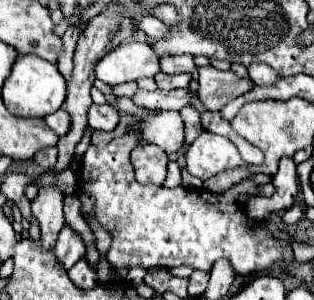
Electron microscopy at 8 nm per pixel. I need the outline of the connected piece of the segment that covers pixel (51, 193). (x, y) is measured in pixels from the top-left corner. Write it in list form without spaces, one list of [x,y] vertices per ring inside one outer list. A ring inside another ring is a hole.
[[[42,188],[38,192],[38,196],[32,200],[32,214],[40,222],[40,230],[42,230],[40,244],[44,250],[50,250],[54,246],[56,236],[64,226],[62,198],[64,198],[64,194],[60,190]]]

